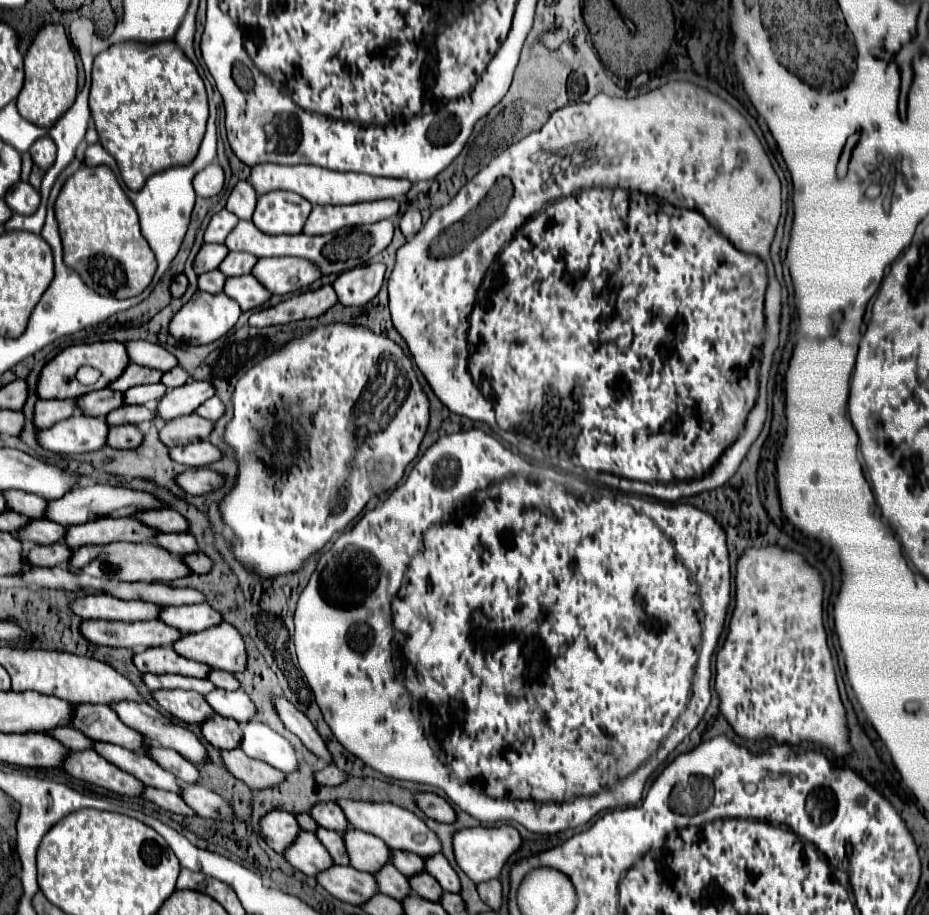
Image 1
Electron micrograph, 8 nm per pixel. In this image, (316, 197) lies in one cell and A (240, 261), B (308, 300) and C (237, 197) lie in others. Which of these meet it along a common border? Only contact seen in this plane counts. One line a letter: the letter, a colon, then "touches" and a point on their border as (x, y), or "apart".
A: apart
B: apart
C: touches (253, 187)

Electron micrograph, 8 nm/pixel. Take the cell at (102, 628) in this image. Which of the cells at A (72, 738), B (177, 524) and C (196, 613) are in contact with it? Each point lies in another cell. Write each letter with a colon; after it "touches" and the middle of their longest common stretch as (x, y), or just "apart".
A: apart
B: apart
C: touches (173, 626)

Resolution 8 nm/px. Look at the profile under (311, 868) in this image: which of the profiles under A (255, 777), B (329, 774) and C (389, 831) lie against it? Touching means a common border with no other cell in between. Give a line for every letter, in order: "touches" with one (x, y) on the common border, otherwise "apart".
A: apart
B: apart
C: apart

